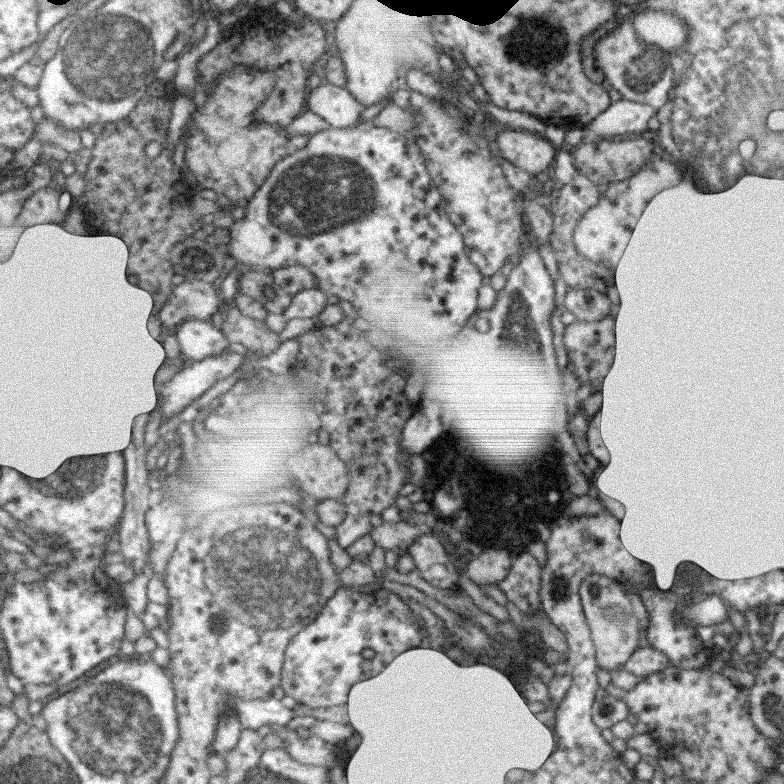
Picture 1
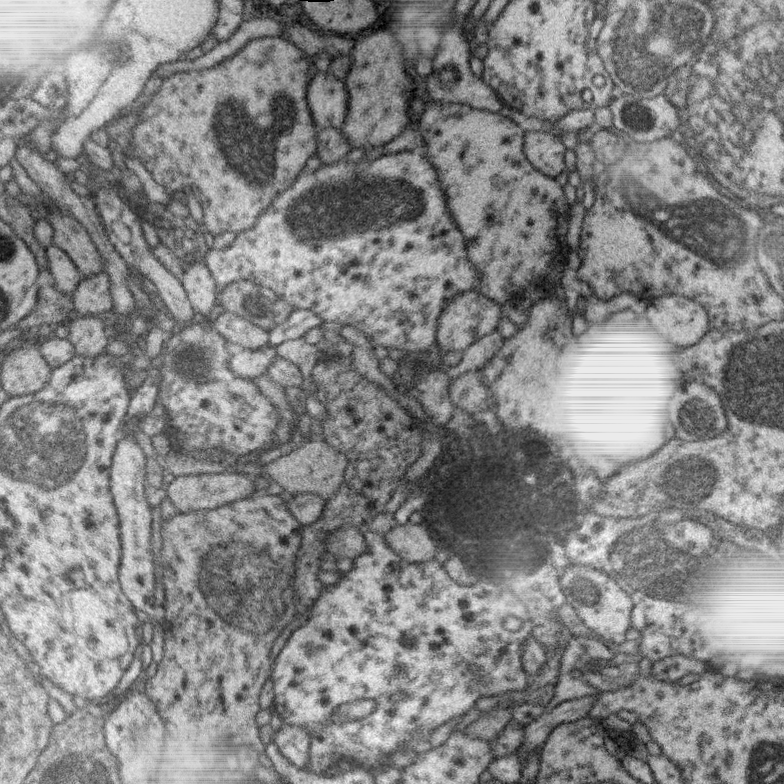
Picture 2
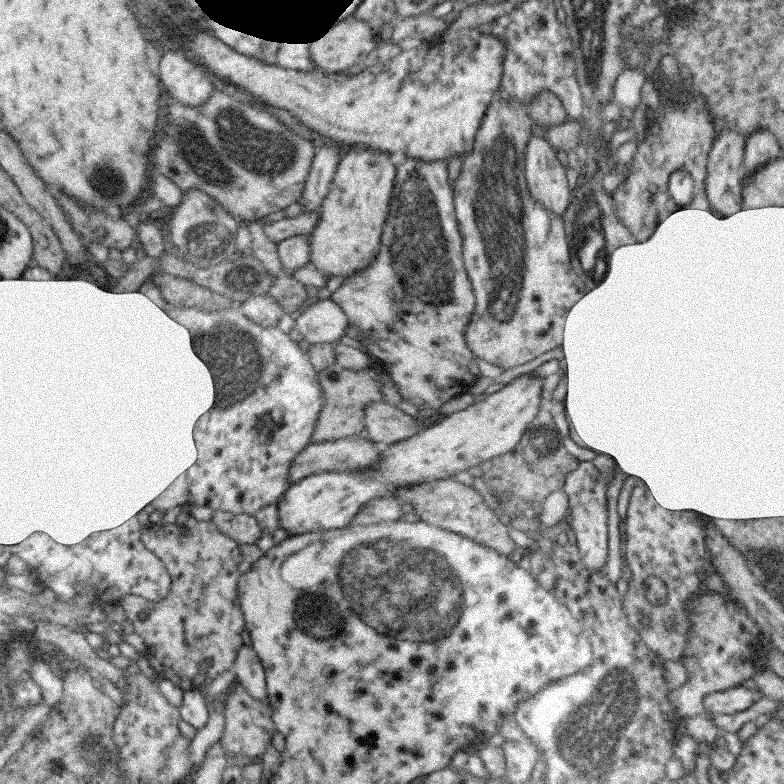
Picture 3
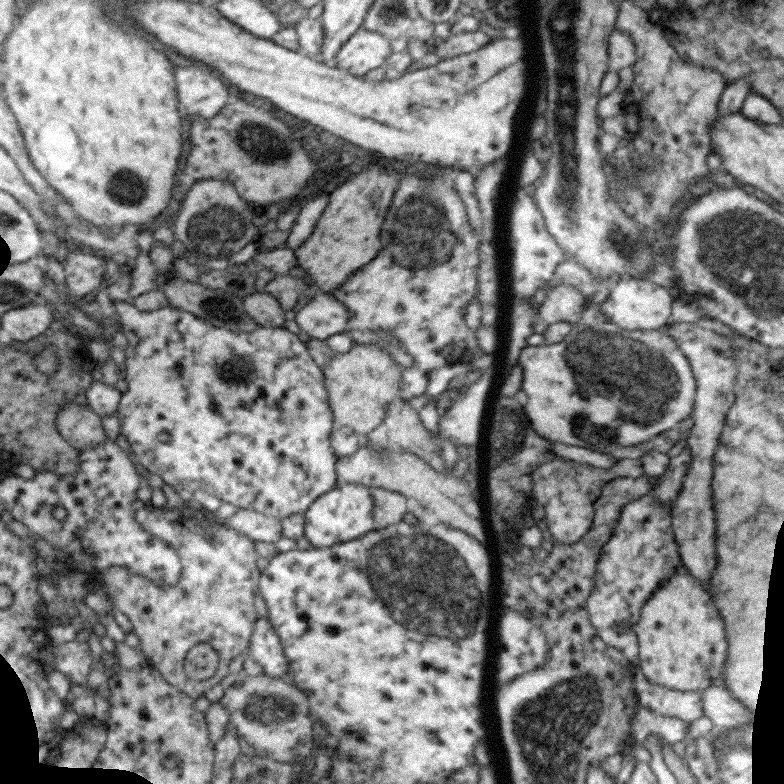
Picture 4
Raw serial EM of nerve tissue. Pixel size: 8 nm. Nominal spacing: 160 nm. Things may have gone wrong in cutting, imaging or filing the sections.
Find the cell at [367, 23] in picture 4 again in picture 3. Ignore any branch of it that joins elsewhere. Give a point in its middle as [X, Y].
[378, 6]

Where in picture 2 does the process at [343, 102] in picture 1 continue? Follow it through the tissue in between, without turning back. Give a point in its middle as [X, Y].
[327, 98]

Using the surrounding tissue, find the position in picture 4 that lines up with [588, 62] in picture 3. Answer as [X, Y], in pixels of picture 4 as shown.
[560, 63]

